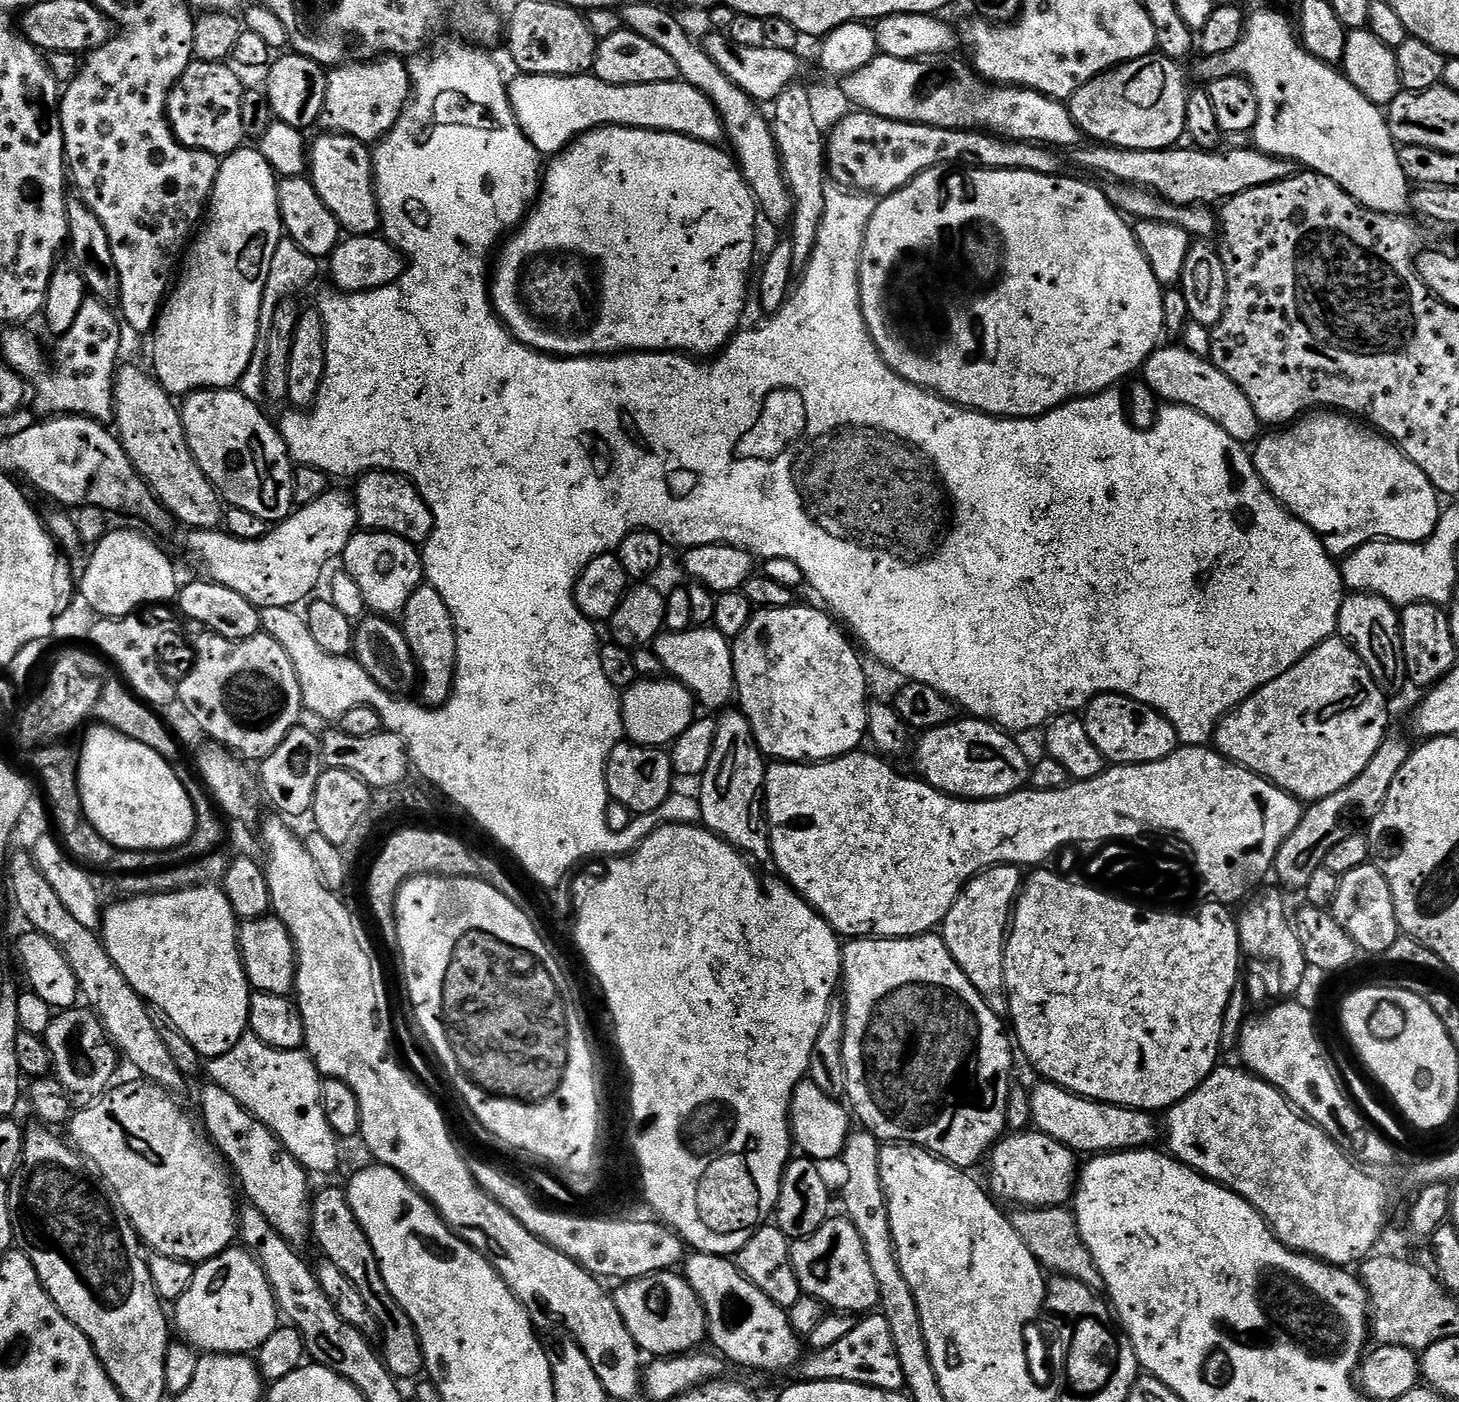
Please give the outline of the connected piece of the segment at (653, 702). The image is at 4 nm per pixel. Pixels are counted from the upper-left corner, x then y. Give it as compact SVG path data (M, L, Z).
M640 678L635 684L623 689L620 701L622 718L624 719L624 734L631 743L645 744L647 748L664 748L671 745L697 719L698 703L690 689L679 680L673 678Z

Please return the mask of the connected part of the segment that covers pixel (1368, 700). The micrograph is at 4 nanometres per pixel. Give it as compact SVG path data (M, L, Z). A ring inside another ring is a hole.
M1323 640L1313 652L1307 652L1293 668L1286 670L1286 674L1262 686L1229 712L1216 728L1214 748L1227 760L1257 772L1301 802L1330 798L1330 794L1338 794L1342 786L1350 786L1350 782L1366 770L1384 740L1384 733L1389 731L1388 704L1384 696L1385 689L1377 684L1372 671L1345 640Z

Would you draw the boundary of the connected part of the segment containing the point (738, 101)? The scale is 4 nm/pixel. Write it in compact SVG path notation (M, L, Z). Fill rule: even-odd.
M625 3L622 9L624 26L627 31L638 34L642 38L650 38L654 46L662 46L680 71L679 79L684 83L702 90L710 98L710 102L718 110L721 122L724 123L727 143L732 143L731 151L734 159L740 166L740 173L744 175L744 181L752 188L752 197L756 199L756 207L759 215L764 216L772 224L787 225L792 219L792 192L788 188L784 177L783 164L780 161L779 150L776 148L775 135L772 133L772 125L769 117L760 113L761 105L746 94L714 62L704 53L699 43L692 41L690 33L684 29L684 24L672 12L659 8L656 4L632 4Z

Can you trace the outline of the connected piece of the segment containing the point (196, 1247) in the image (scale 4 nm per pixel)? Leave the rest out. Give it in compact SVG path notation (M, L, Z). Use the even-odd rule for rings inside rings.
M143 1078L135 1079L130 1081L129 1084L117 1083L115 1087L105 1092L93 1104L89 1104L86 1108L73 1111L72 1119L66 1125L66 1132L69 1132L67 1132L67 1135L70 1137L70 1143L77 1152L80 1152L90 1161L93 1169L99 1173L103 1183L110 1189L116 1203L128 1215L128 1221L134 1226L134 1230L139 1234L141 1241L152 1252L166 1254L166 1258L178 1258L179 1260L190 1260L193 1262L203 1262L214 1258L218 1253L225 1252L226 1249L233 1247L234 1241L238 1236L238 1203L236 1204L238 1192L234 1187L233 1173L230 1171L224 1157L216 1151L212 1141L198 1127L197 1121L195 1124L176 1105L177 1097L173 1093L169 1092L166 1088L161 1088L159 1084L151 1083Z

